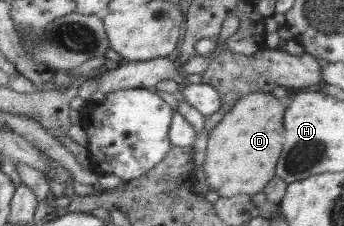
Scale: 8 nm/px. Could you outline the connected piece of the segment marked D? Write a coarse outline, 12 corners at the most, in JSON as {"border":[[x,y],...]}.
{"border":[[250,92],[209,134],[223,197],[253,196],[285,145],[284,102]]}

